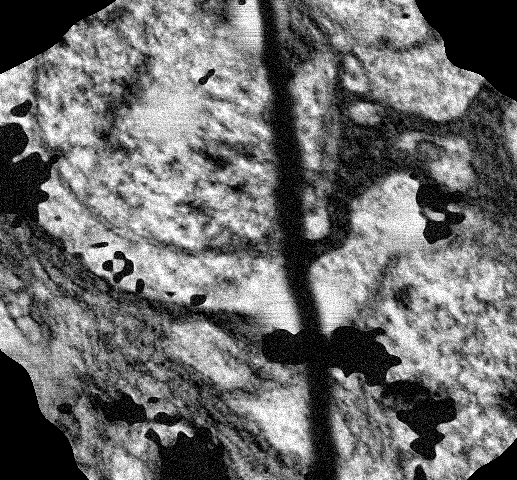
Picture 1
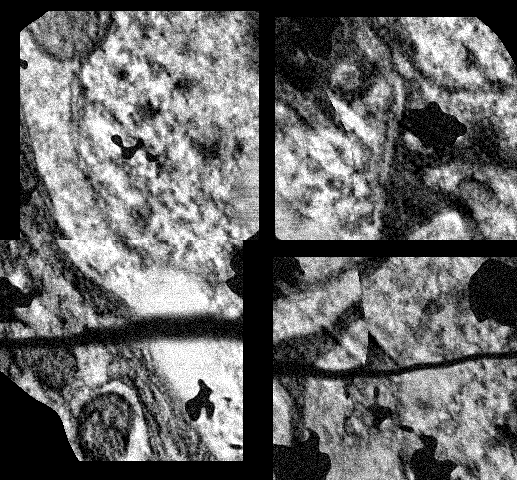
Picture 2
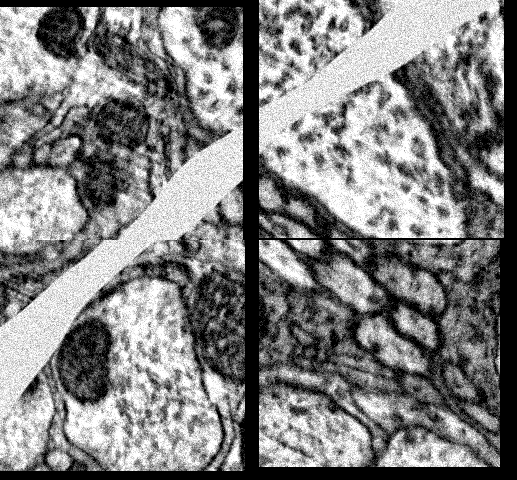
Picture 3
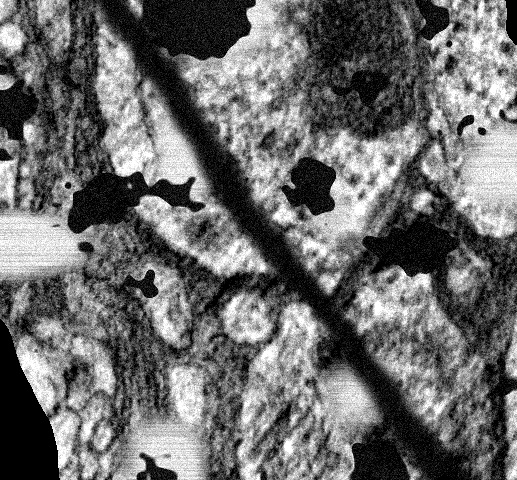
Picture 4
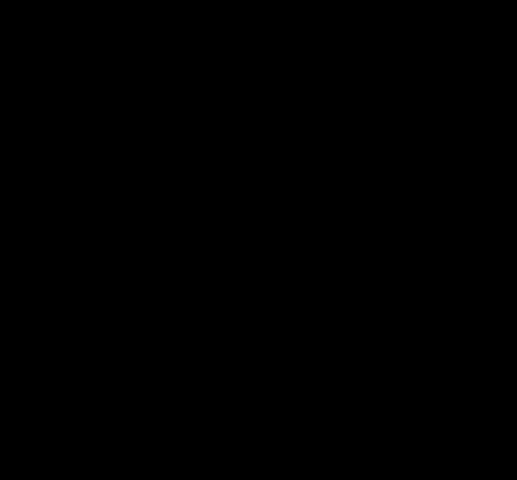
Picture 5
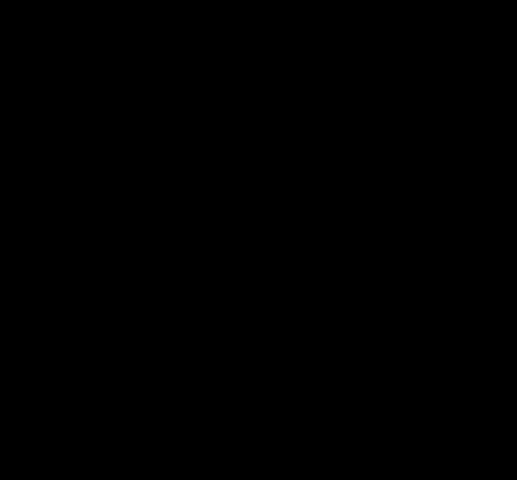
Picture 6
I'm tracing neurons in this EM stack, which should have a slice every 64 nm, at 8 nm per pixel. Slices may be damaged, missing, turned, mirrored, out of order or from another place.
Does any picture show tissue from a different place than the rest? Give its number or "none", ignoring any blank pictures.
3

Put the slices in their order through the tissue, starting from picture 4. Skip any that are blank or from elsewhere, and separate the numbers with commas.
4, 1, 2

